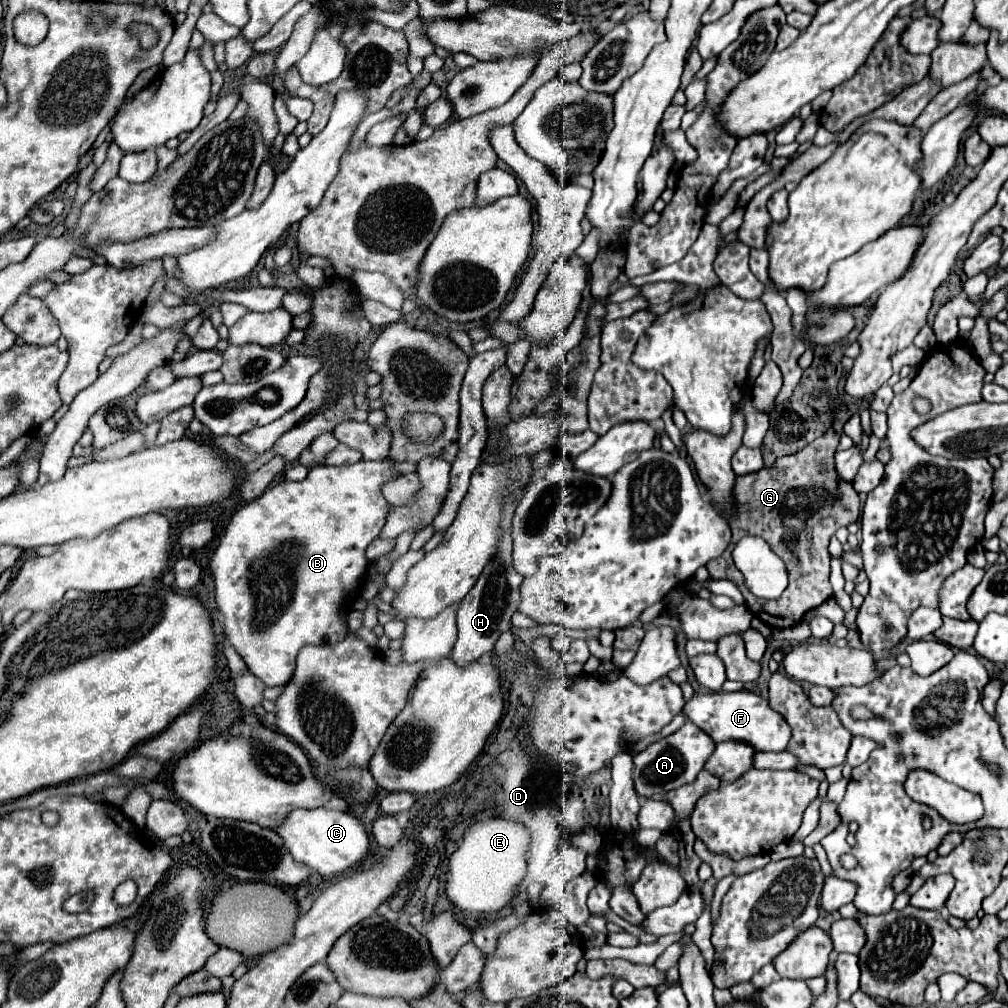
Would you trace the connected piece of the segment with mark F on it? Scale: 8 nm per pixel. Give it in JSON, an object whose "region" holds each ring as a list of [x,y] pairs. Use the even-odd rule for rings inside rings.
{"region":[[[735,691],[735,693],[697,693],[689,703],[685,703],[683,713],[697,727],[705,729],[715,743],[721,741],[743,741],[753,745],[757,751],[785,751],[791,739],[791,727],[785,723],[781,713],[769,707],[769,701],[751,691]],[[713,733],[723,733],[723,737],[713,737]]]}

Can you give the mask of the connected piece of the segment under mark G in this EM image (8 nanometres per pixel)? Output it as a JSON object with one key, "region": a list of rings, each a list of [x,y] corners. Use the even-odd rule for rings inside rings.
{"region":[[[833,427],[813,443],[805,445],[801,451],[793,455],[779,457],[771,467],[761,469],[759,473],[749,473],[737,477],[733,485],[733,541],[729,549],[717,561],[709,561],[707,571],[709,579],[731,579],[739,585],[743,599],[747,603],[747,609],[759,617],[763,623],[775,629],[787,629],[795,627],[805,611],[821,605],[831,597],[831,585],[829,585],[829,539],[839,527],[847,527],[857,521],[859,517],[859,495],[855,493],[853,485],[845,485],[845,481],[837,481],[837,473],[833,473],[833,455],[839,445],[839,435],[833,431]],[[785,517],[797,517],[797,525],[805,525],[803,529],[797,529],[793,539],[789,539],[789,527],[785,523]],[[745,535],[761,535],[769,543],[769,547],[783,559],[789,571],[789,585],[785,593],[777,601],[763,601],[759,597],[753,597],[743,587],[741,573],[737,571],[731,551],[735,543]]]}

